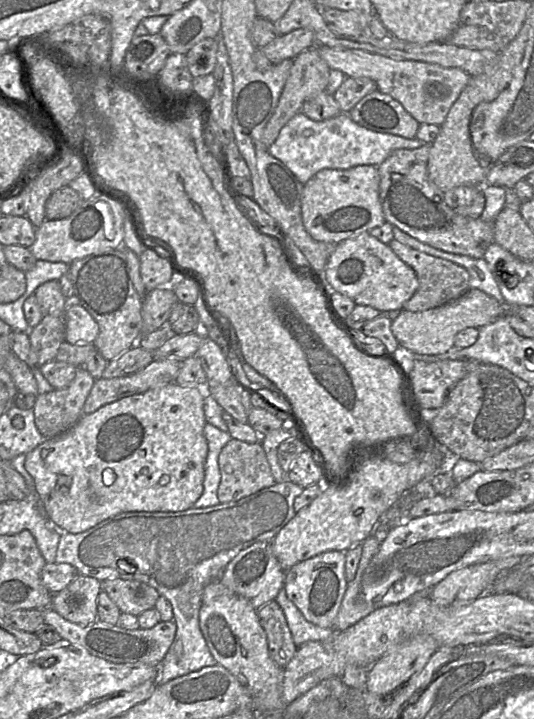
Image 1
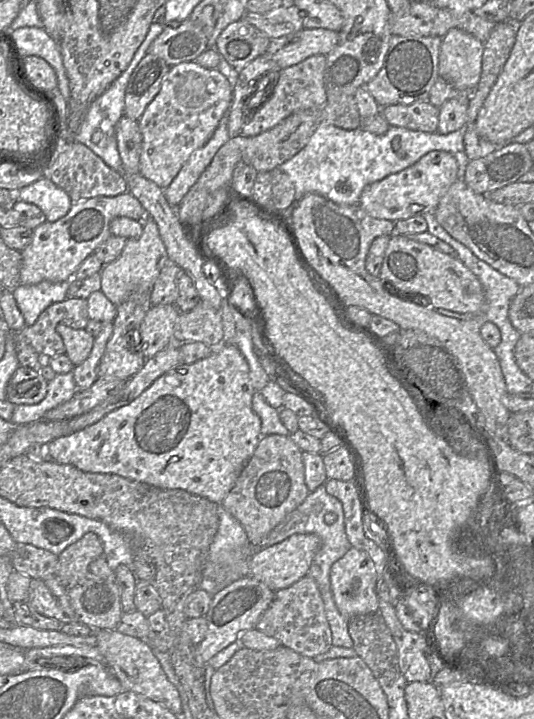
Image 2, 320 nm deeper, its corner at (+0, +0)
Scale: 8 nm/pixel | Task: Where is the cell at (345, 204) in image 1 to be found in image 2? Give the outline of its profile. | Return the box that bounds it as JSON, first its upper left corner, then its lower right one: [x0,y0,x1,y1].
[358,151,462,222]

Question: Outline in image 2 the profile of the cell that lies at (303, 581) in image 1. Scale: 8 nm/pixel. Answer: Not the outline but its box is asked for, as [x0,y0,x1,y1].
[330,547,379,618]

